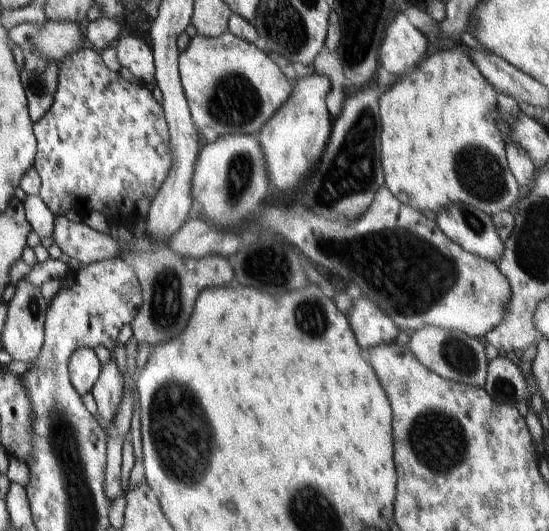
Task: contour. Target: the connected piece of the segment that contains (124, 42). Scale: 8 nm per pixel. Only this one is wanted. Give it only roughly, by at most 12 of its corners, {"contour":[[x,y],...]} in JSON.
{"contour":[[139,36],[113,45],[123,68],[152,87],[152,49]]}

